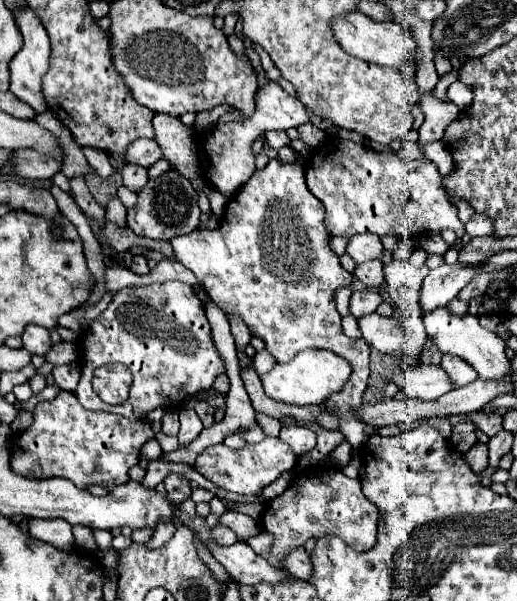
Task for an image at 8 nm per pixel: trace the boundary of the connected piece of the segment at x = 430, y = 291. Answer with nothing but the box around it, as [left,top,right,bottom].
[421,261,485,311]

